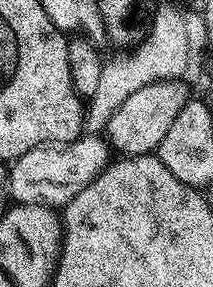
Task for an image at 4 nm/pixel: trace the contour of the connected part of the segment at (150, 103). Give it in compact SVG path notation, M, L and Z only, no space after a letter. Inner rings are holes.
M172 80L146 84L128 96L109 120L105 136L111 148L120 155L150 154L158 151L161 140L169 133L169 124L189 101L186 81Z

